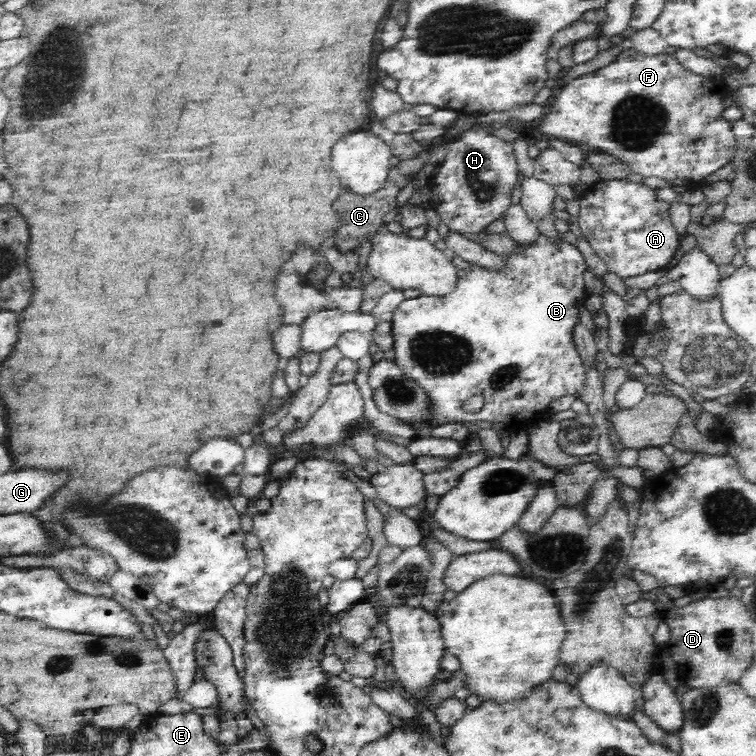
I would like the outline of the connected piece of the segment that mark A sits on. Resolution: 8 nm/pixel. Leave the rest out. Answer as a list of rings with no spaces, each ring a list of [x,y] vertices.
[[[628,179],[596,181],[593,185],[579,190],[580,214],[576,217],[583,236],[591,244],[594,252],[607,264],[607,270],[620,278],[642,276],[646,272],[660,270],[669,264],[679,248],[680,237],[670,221],[670,205],[656,197],[655,190],[646,185],[629,182]]]

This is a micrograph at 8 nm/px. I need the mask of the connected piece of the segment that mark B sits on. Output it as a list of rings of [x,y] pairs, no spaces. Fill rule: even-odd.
[[[539,233],[538,238],[530,245],[520,245],[513,254],[504,254],[502,257],[502,268],[498,270],[490,270],[485,266],[474,264],[472,268],[464,270],[456,267],[456,286],[454,290],[450,290],[444,296],[426,296],[420,294],[418,297],[404,299],[400,306],[396,306],[396,310],[392,312],[392,337],[394,337],[393,348],[395,350],[394,363],[398,365],[398,369],[404,373],[408,379],[416,381],[418,385],[425,391],[429,399],[429,414],[431,416],[420,424],[430,424],[431,428],[439,427],[445,423],[461,423],[468,422],[472,428],[473,422],[484,421],[491,424],[502,423],[511,433],[516,428],[524,428],[530,423],[546,416],[550,411],[550,404],[564,396],[578,395],[583,388],[584,382],[584,363],[580,357],[575,343],[575,326],[580,323],[580,310],[578,304],[585,302],[591,294],[586,291],[584,285],[584,272],[586,272],[586,258],[580,253],[578,247],[571,246],[562,238],[560,244],[552,244],[544,234]],[[480,395],[484,397],[484,407],[476,413],[464,411],[465,402],[471,397]]]

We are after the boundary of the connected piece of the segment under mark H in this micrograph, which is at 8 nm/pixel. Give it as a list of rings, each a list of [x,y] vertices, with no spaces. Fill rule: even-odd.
[[[480,126],[477,130],[465,130],[454,139],[448,139],[448,150],[438,164],[436,174],[430,178],[428,187],[432,190],[432,200],[429,207],[435,210],[450,231],[457,233],[480,233],[494,220],[501,218],[502,214],[511,205],[511,193],[518,184],[519,166],[514,152],[513,143],[505,141],[486,133]]]

